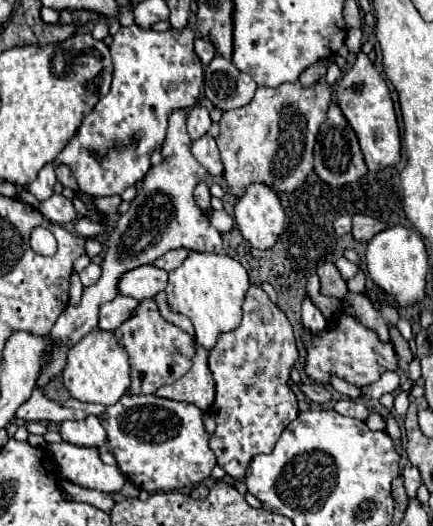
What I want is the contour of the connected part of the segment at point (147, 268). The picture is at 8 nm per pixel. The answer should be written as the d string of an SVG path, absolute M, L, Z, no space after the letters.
M141 265L129 269L121 275L117 283L119 295L133 297L133 299L147 299L155 297L159 291L167 287L167 271L159 271L153 265Z

